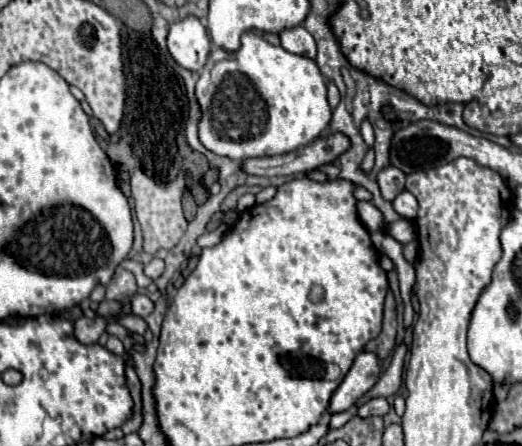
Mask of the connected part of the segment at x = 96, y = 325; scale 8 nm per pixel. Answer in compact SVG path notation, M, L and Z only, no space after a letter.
M81 317L73 323L73 329L75 329L75 337L79 343L83 345L91 345L99 339L99 335L103 333L105 329L105 319L103 317L97 317L97 319L87 319L87 317Z

